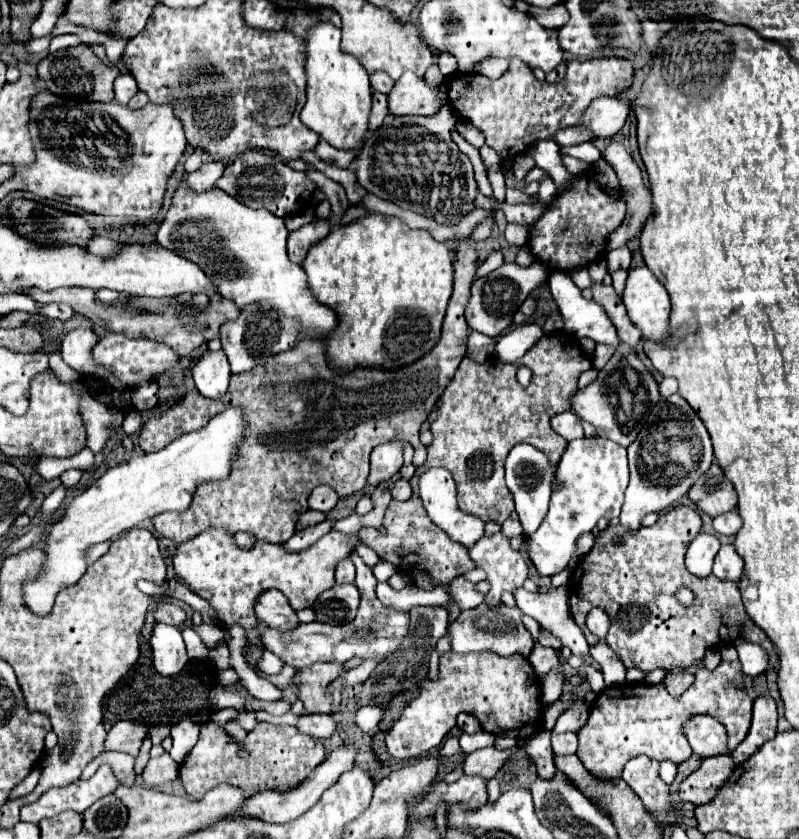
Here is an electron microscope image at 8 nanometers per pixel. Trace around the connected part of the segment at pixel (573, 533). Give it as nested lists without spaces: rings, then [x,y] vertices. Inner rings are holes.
[[[600,436],[568,442],[556,470],[556,484],[558,488],[552,492],[546,518],[542,520],[536,534],[526,538],[526,552],[540,576],[556,576],[562,572],[576,550],[578,536],[582,532],[594,530],[600,518],[620,516],[624,490],[628,486],[626,448],[616,446],[616,442]]]

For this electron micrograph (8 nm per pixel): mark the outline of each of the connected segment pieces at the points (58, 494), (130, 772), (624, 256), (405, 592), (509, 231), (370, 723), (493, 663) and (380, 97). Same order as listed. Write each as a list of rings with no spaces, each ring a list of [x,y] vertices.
[[[60,484],[50,496],[46,496],[46,500],[44,500],[44,504],[42,504],[46,516],[50,516],[52,512],[56,512],[56,510],[60,508],[60,504],[62,504],[62,500],[64,500],[64,496],[66,496],[66,490],[68,490],[68,488],[64,488],[64,486]]]
[[[102,752],[100,756],[96,756],[82,772],[82,778],[90,778],[98,766],[108,764],[112,766],[116,778],[120,778],[120,784],[124,786],[134,786],[136,782],[136,774],[134,774],[134,758],[130,754],[122,754],[122,752]]]
[[[622,246],[622,248],[616,248],[616,250],[610,250],[608,252],[608,272],[616,272],[620,268],[628,270],[630,268],[630,260],[632,260],[632,250],[628,246]]]
[[[378,582],[376,594],[386,606],[396,608],[396,610],[410,610],[414,606],[444,606],[444,604],[448,604],[448,592],[444,592],[442,588],[422,590],[414,584],[408,584],[402,590],[394,590],[388,586],[388,582]]]
[[[508,224],[506,226],[506,240],[512,246],[523,246],[528,241],[528,227],[520,224]]]
[[[364,706],[356,712],[354,724],[364,732],[364,734],[372,734],[378,728],[378,722],[382,718],[382,708],[376,706]]]
[[[446,652],[440,656],[438,680],[426,678],[420,684],[418,698],[404,708],[402,716],[386,732],[386,748],[396,760],[408,760],[420,756],[422,752],[430,752],[454,728],[460,712],[476,716],[482,730],[494,736],[532,738],[544,730],[540,696],[540,680],[530,662],[522,656],[502,658],[492,652]]]
[[[372,92],[372,114],[370,114],[370,132],[382,126],[388,116],[388,100],[382,92]]]

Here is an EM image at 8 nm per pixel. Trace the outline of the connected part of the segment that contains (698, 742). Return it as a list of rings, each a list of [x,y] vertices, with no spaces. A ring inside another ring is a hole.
[[[712,716],[690,718],[682,730],[684,736],[688,736],[694,754],[700,758],[726,754],[726,728]]]

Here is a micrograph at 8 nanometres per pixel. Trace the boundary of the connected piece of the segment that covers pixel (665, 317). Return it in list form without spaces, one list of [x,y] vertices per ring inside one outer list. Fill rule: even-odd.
[[[648,266],[632,268],[628,272],[628,280],[626,280],[626,288],[624,288],[622,300],[626,304],[628,316],[642,330],[644,338],[650,338],[650,340],[656,340],[656,342],[672,340],[674,344],[684,338],[684,334],[680,334],[680,330],[672,330],[672,326],[670,326],[670,298],[668,298],[668,292],[660,284],[660,280],[652,276],[652,270],[648,270]]]

